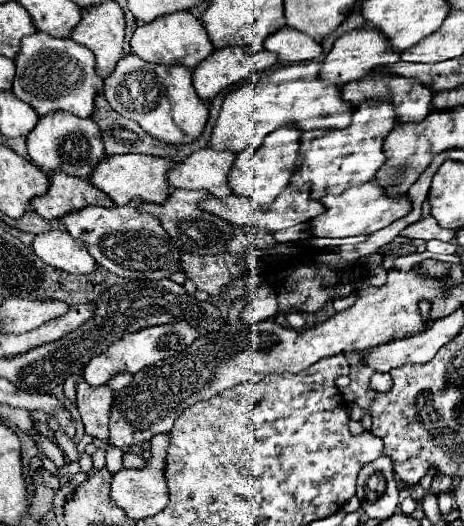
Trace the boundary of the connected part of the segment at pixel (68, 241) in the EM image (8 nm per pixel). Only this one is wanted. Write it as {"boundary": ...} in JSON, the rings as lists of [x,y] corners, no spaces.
{"boundary":[[[46,231],[34,237],[34,253],[48,265],[64,269],[66,273],[92,273],[96,261],[86,251],[86,245],[72,239],[68,231]]]}

